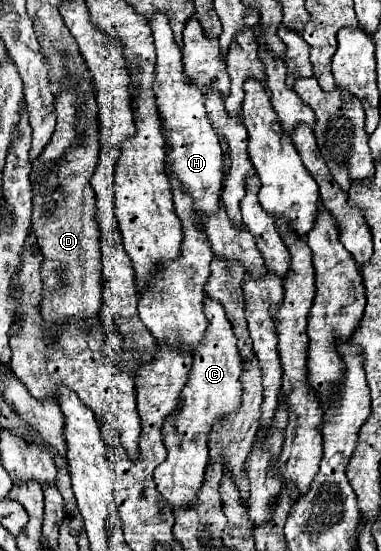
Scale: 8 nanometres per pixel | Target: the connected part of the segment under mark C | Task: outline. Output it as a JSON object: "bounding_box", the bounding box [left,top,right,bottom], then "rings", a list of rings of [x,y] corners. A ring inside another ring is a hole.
{"bounding_box":[153,298,241,508],"rings":[[[207,298],[205,314],[209,326],[207,334],[203,336],[203,346],[199,346],[199,350],[193,354],[191,374],[185,390],[181,390],[177,410],[173,410],[163,422],[163,444],[167,448],[167,458],[155,468],[153,474],[157,492],[173,508],[195,502],[195,496],[203,484],[205,466],[209,464],[207,434],[215,422],[219,422],[225,414],[233,414],[241,404],[241,356],[231,322],[227,320],[221,302],[215,302],[215,298]]]}

